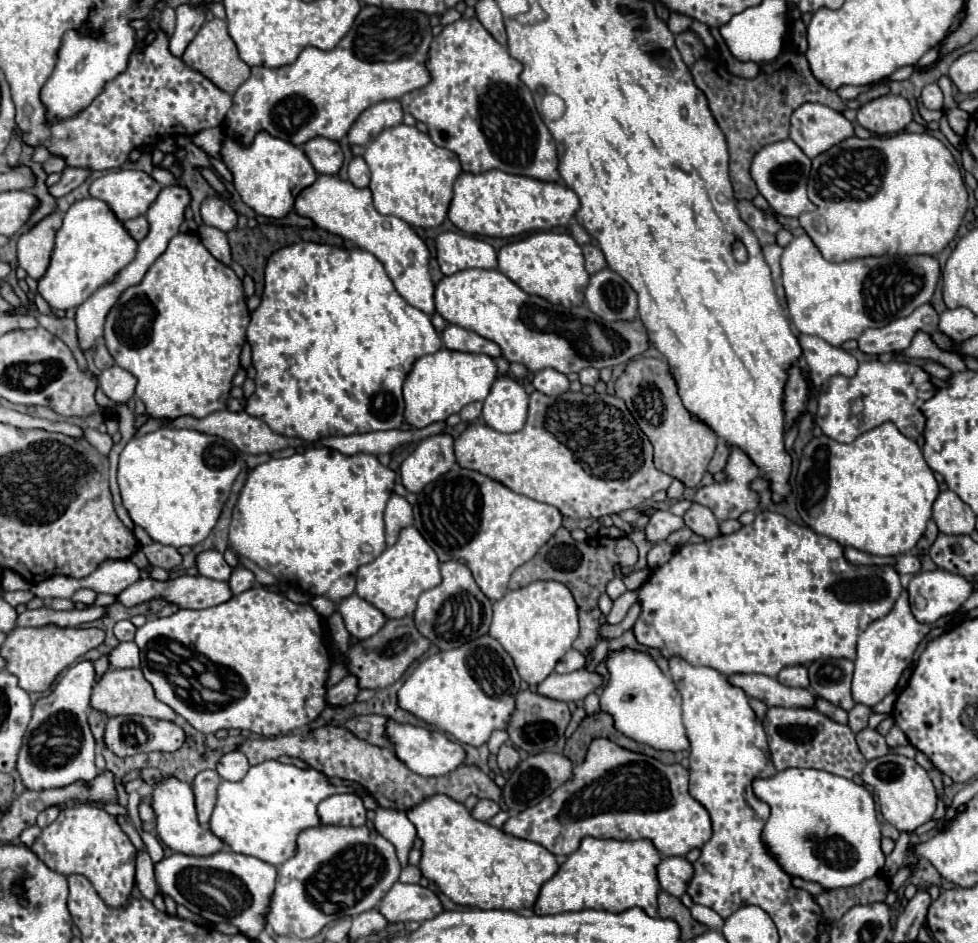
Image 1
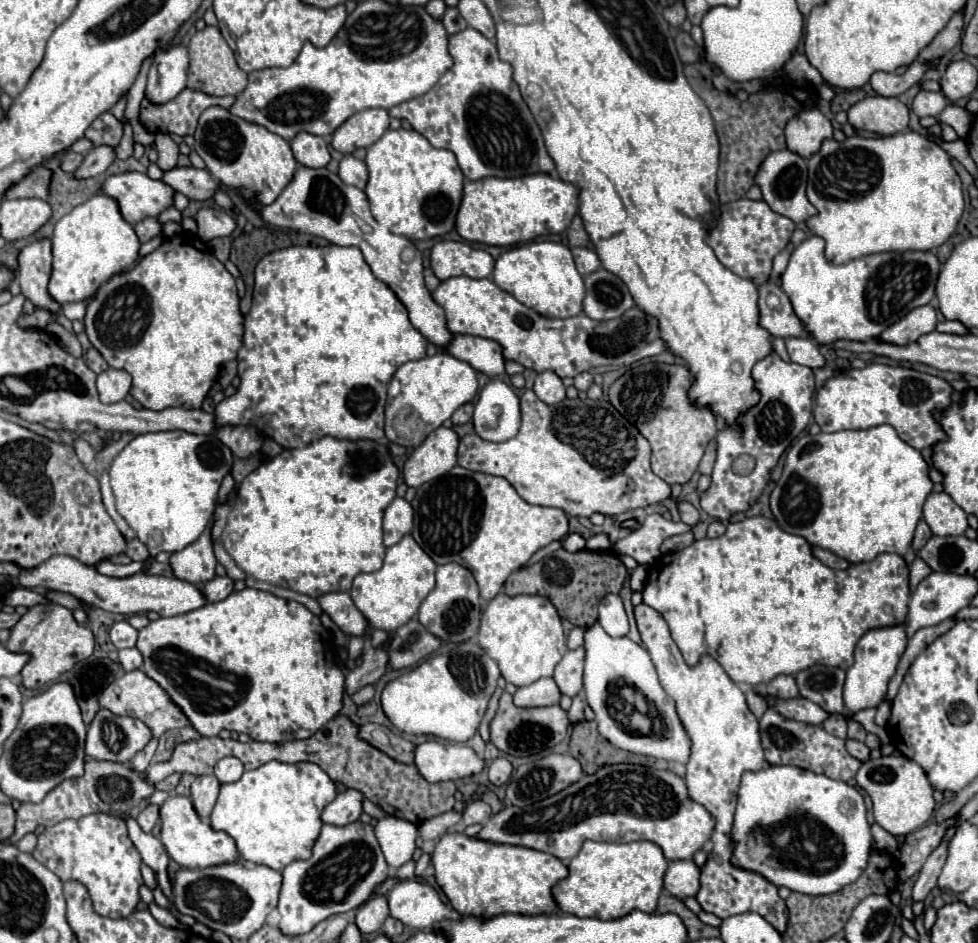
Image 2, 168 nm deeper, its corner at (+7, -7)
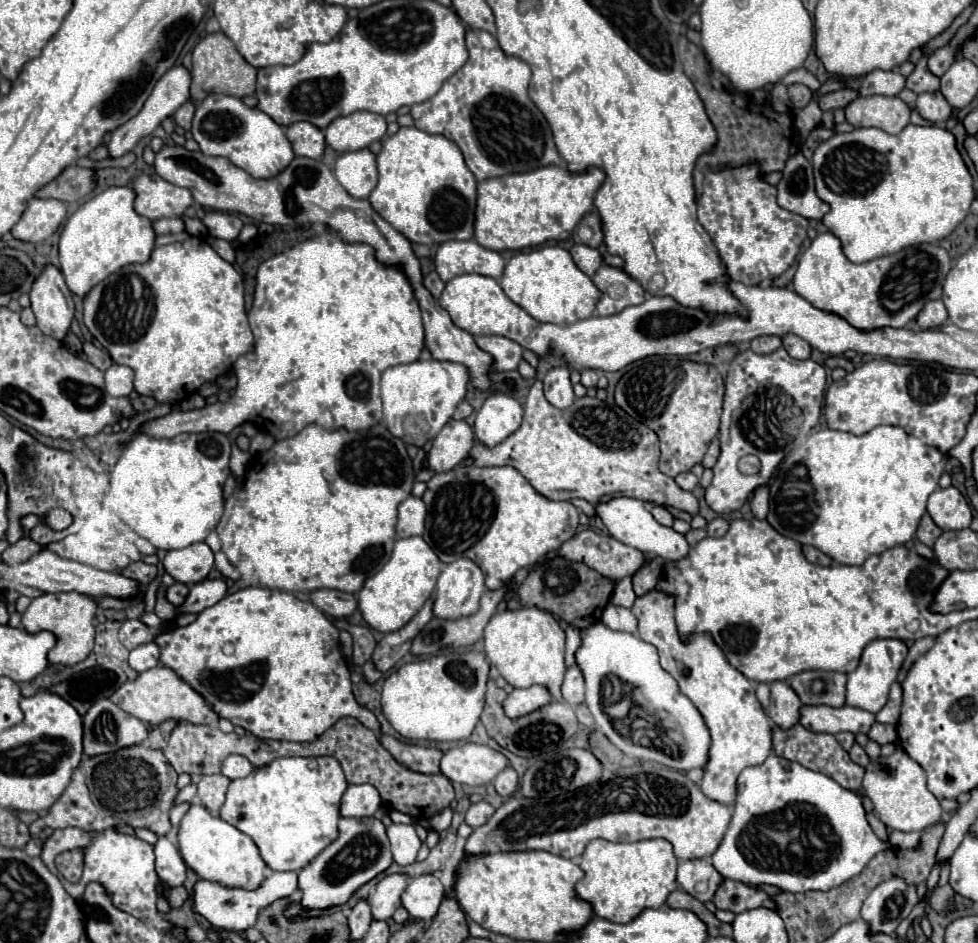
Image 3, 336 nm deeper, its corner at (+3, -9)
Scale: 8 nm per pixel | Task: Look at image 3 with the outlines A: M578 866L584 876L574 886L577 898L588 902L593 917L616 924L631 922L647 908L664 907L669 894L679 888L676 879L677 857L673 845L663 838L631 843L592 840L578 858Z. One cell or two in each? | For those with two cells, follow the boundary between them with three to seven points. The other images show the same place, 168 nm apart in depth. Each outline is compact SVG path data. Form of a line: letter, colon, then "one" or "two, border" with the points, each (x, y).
A: one

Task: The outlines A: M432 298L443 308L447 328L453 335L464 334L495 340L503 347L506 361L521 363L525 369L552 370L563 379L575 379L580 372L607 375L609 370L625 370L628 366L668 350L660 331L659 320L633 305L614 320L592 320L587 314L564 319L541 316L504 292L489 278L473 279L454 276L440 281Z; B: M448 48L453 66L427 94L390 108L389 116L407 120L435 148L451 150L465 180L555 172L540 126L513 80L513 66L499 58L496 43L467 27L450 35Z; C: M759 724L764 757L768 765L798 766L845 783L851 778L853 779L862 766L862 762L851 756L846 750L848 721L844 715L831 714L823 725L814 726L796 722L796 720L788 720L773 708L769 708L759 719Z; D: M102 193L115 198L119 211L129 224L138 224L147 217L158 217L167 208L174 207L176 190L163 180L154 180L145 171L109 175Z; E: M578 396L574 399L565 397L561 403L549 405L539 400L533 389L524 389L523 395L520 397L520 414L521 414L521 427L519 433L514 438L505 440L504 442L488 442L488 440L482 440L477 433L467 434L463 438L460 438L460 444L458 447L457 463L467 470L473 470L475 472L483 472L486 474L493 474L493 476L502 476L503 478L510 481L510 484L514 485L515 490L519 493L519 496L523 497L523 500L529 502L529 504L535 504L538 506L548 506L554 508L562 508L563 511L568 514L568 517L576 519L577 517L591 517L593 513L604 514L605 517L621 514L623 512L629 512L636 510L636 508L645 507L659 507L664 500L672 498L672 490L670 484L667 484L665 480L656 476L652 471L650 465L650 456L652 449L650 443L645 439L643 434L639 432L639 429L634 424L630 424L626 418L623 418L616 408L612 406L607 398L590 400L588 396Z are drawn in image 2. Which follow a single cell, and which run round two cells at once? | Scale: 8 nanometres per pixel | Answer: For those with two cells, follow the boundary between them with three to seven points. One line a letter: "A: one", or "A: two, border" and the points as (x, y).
A: one
B: one
C: two, border (822, 725), (824, 729), (844, 740)
D: one
E: one

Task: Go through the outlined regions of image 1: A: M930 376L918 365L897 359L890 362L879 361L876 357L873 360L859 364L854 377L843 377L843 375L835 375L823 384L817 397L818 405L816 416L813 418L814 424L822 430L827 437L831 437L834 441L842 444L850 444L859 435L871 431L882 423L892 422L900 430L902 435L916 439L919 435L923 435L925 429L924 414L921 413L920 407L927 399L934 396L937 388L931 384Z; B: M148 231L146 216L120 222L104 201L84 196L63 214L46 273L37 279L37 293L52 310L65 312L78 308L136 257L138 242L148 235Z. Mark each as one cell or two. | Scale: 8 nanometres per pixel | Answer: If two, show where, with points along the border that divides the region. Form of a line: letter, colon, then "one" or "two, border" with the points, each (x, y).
A: one
B: two, border (123, 222), (122, 226), (137, 242)

